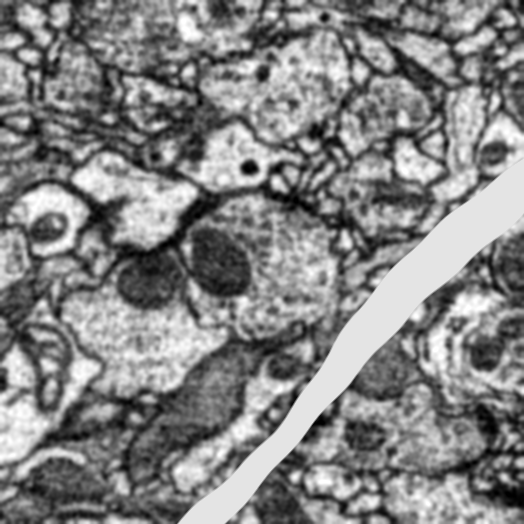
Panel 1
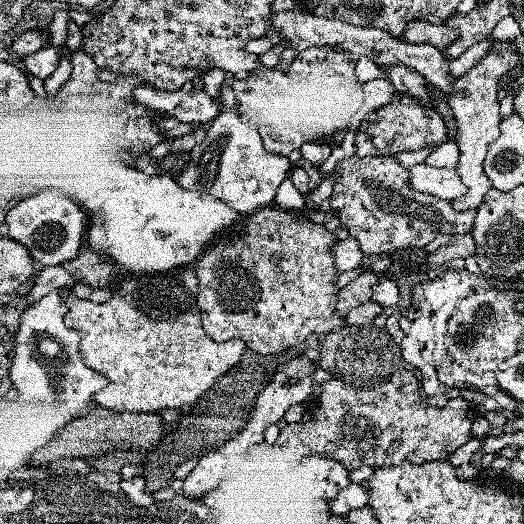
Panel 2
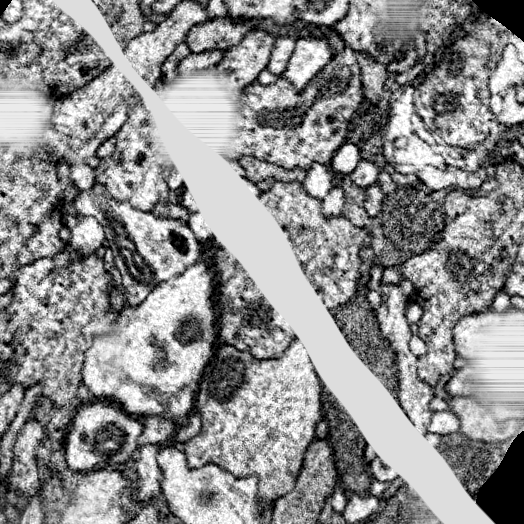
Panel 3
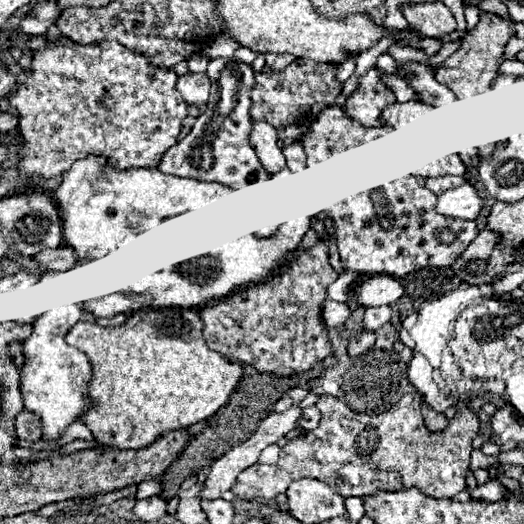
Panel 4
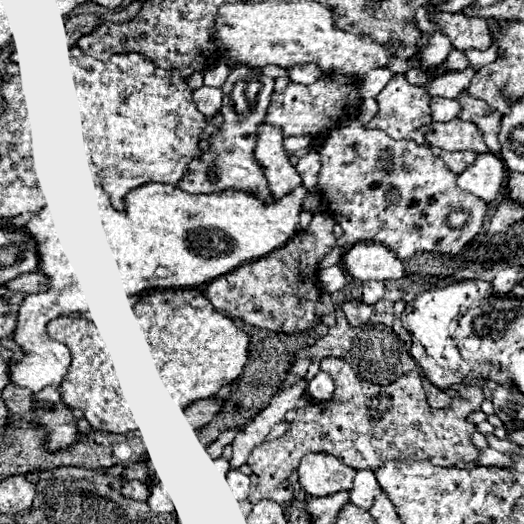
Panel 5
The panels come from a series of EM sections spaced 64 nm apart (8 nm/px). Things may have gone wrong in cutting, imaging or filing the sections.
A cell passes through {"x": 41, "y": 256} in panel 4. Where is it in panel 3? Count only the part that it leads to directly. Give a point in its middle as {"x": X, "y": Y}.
{"x": 157, "y": 430}

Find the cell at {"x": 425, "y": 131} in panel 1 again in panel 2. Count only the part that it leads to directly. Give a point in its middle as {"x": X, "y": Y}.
{"x": 410, "y": 159}

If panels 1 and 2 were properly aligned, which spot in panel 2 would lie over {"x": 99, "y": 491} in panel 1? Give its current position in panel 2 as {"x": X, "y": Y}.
{"x": 110, "y": 502}

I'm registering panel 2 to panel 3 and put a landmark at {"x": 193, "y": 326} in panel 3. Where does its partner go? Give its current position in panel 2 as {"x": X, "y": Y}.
{"x": 190, "y": 247}

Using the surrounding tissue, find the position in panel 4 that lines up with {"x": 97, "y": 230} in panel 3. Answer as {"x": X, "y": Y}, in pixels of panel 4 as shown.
{"x": 205, "y": 95}

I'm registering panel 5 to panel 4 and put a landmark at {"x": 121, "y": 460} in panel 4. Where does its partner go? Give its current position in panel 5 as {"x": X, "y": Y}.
{"x": 103, "y": 439}

